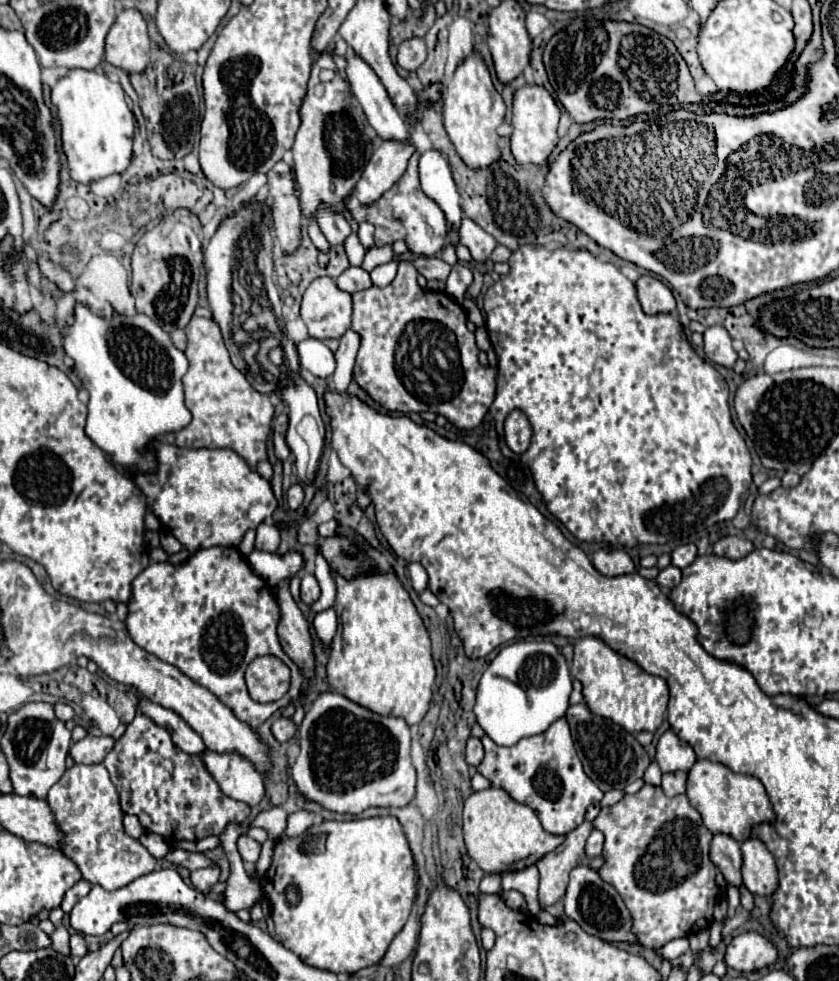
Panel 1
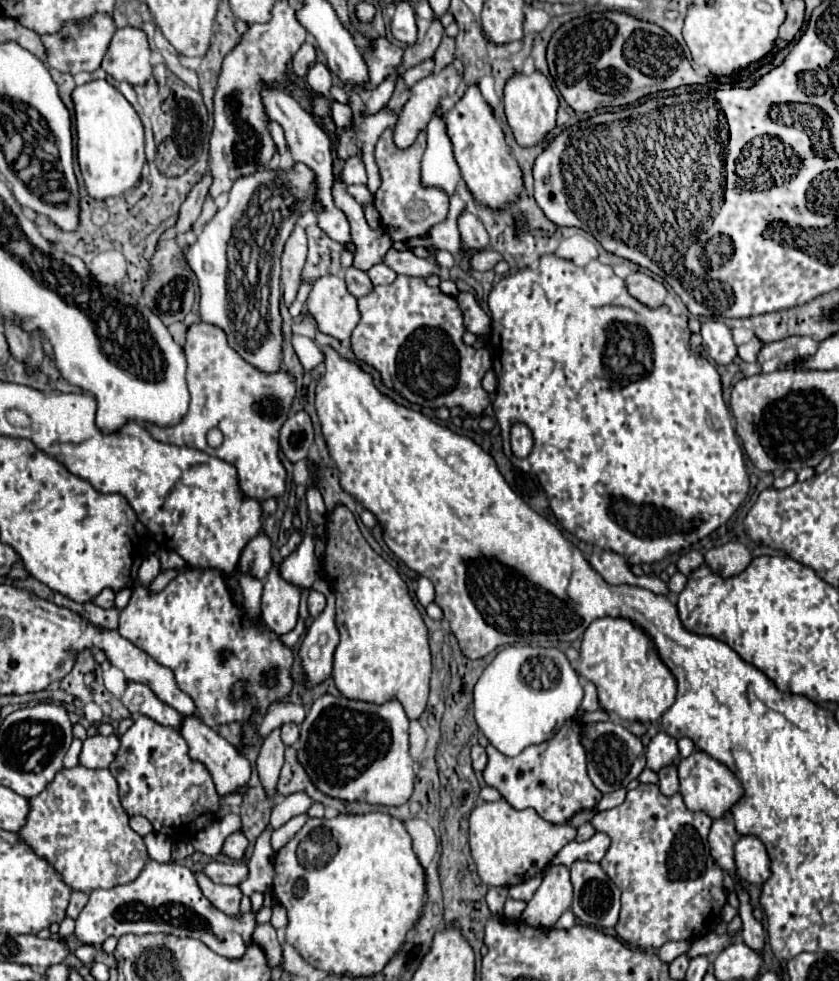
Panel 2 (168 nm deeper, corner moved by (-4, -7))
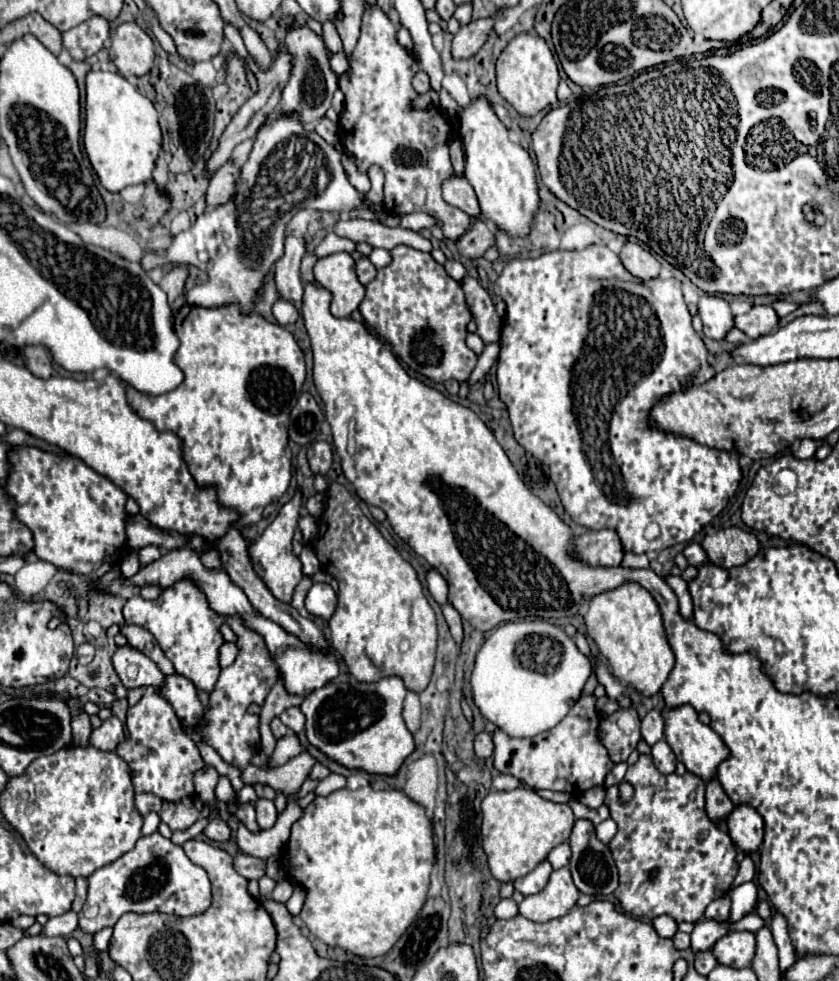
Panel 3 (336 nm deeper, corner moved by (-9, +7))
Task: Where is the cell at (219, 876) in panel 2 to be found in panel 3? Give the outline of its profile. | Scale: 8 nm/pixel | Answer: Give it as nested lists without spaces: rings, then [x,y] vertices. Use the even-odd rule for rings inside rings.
[[[236,854],[234,856],[234,866],[236,870],[248,878],[248,880],[260,880],[266,874],[266,862],[254,856],[244,856],[244,854]]]

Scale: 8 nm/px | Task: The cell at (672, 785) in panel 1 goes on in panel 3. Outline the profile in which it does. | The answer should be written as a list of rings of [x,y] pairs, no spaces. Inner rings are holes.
[[[660,740],[652,746],[652,760],[656,764],[656,768],[662,774],[672,774],[676,770],[676,756],[672,752],[672,748],[666,744],[666,740]]]

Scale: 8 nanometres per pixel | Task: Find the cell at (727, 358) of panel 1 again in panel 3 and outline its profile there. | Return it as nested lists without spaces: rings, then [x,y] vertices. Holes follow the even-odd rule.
[[[714,294],[700,296],[698,314],[702,318],[706,338],[722,340],[726,338],[726,332],[734,326],[734,316],[730,312],[730,306],[720,296],[714,296]]]

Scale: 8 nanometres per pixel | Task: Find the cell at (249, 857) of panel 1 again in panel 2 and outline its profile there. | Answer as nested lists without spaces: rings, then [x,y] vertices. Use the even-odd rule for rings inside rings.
[[[241,832],[237,834],[231,834],[227,840],[225,840],[225,846],[223,846],[223,854],[233,858],[233,860],[245,860],[245,850],[249,846],[249,840],[243,838]]]

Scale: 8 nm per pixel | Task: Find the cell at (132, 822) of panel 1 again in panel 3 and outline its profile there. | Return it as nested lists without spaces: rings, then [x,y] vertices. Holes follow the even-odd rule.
[[[144,792],[144,794],[136,794],[136,808],[140,814],[148,814],[148,812],[160,812],[162,808],[162,800],[152,794],[152,792]]]

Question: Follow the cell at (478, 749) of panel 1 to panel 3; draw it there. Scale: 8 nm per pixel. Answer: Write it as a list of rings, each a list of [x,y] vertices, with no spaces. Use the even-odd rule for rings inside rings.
[[[488,732],[478,734],[478,736],[476,736],[476,740],[474,740],[474,750],[476,750],[476,756],[478,756],[478,758],[482,758],[482,760],[490,758],[490,756],[492,756],[492,752],[494,752],[492,736],[490,736]]]

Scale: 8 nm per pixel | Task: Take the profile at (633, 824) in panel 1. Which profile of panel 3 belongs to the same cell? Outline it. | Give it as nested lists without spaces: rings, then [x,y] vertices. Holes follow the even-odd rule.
[[[640,754],[636,764],[628,766],[624,780],[636,788],[634,798],[628,804],[620,804],[618,786],[610,786],[604,800],[604,804],[610,808],[610,818],[618,824],[618,832],[608,844],[620,874],[620,884],[614,896],[620,900],[622,908],[628,914],[646,922],[650,922],[660,914],[668,914],[676,922],[698,922],[704,916],[706,906],[718,896],[722,896],[726,890],[730,890],[732,880],[738,872],[734,842],[730,840],[726,830],[720,830],[720,826],[708,818],[704,810],[704,790],[706,790],[704,780],[700,780],[692,772],[684,772],[682,776],[662,774],[656,770],[648,754]],[[652,868],[658,868],[658,876],[654,880],[650,880],[648,876]]]

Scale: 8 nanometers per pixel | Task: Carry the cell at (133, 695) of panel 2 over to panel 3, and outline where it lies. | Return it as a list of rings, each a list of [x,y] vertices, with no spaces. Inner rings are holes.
[[[124,644],[114,650],[112,656],[114,670],[118,672],[122,684],[130,690],[136,686],[148,686],[148,688],[160,688],[164,684],[164,674],[158,670],[158,666],[144,656],[140,650]]]

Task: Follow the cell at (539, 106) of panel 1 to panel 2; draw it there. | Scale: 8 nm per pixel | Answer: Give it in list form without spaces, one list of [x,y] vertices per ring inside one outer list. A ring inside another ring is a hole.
[[[535,72],[531,76],[517,74],[513,80],[507,82],[503,102],[505,102],[507,122],[513,130],[515,140],[517,140],[519,146],[523,146],[523,148],[535,146],[535,144],[543,142],[547,138],[547,134],[555,128],[559,100],[557,100],[557,94],[553,92],[549,80],[543,74],[539,74],[539,72]]]

